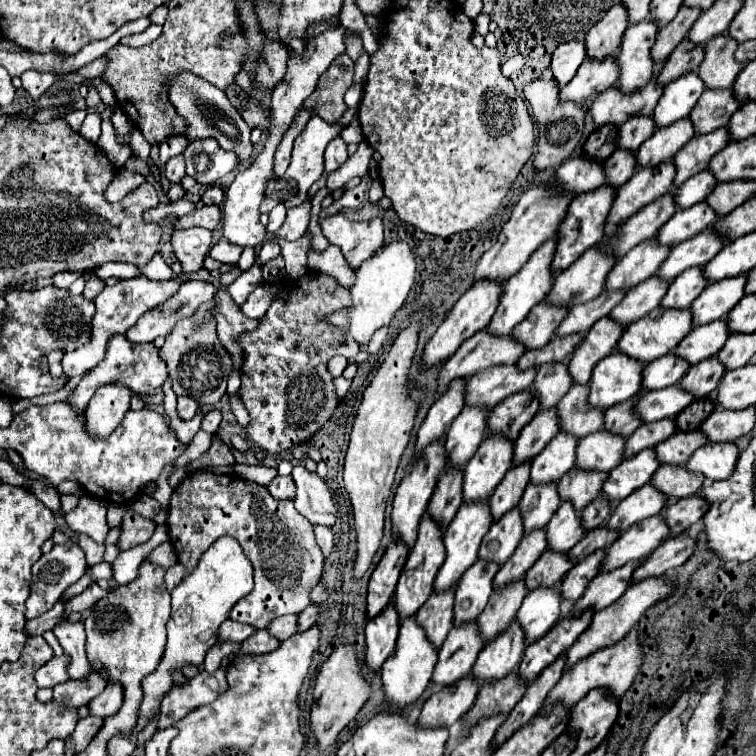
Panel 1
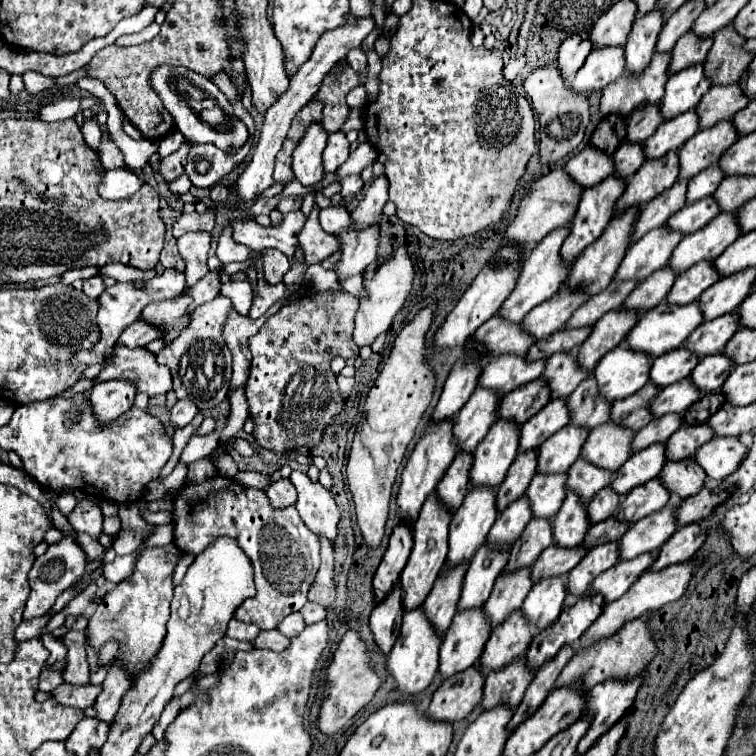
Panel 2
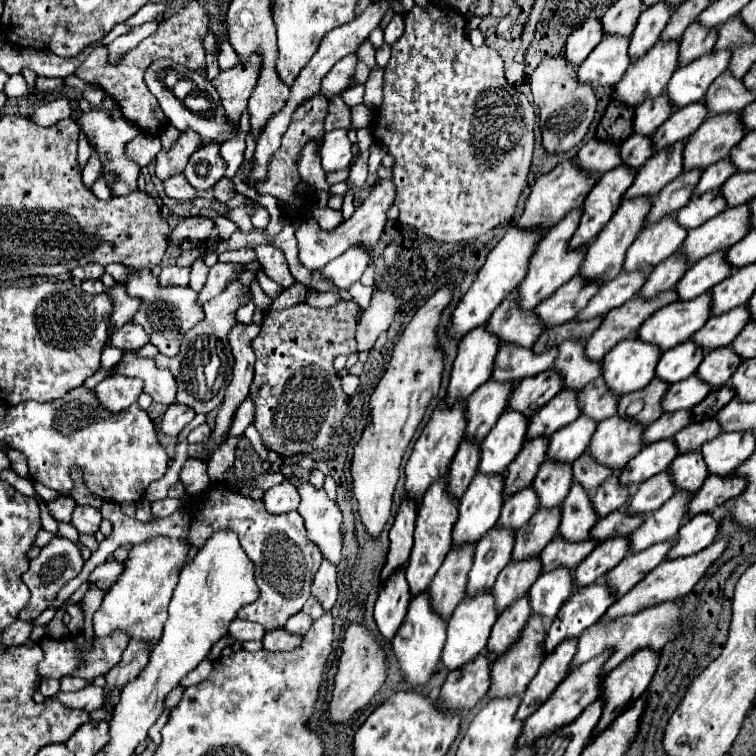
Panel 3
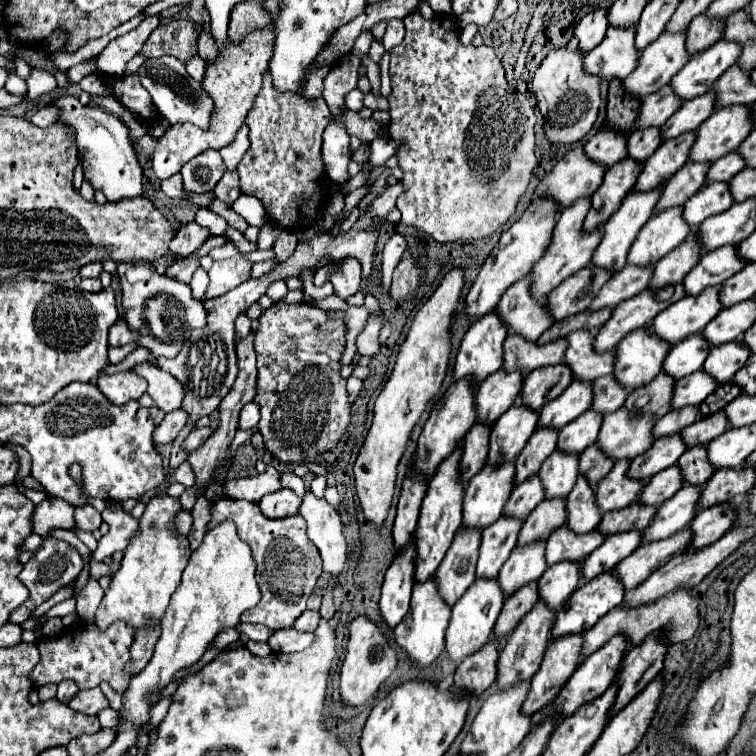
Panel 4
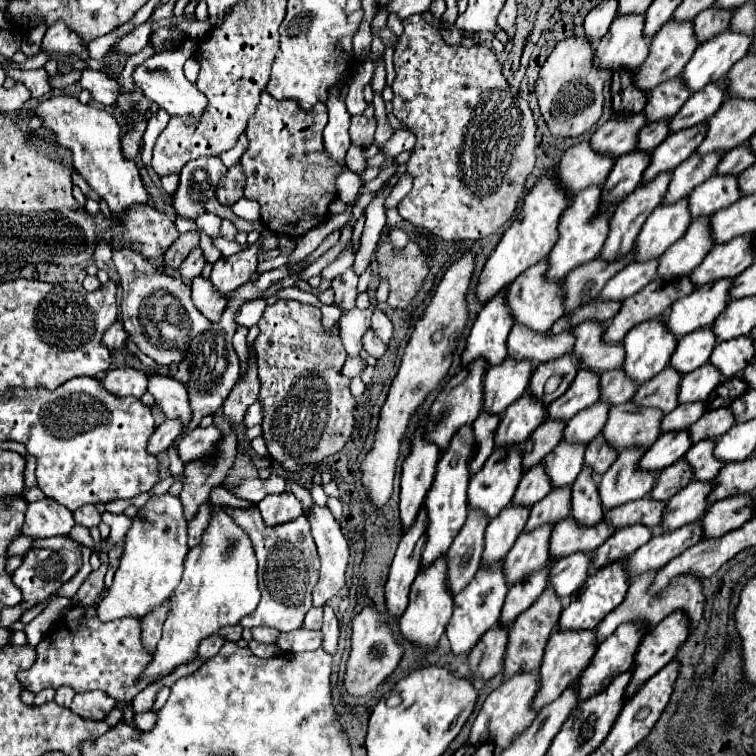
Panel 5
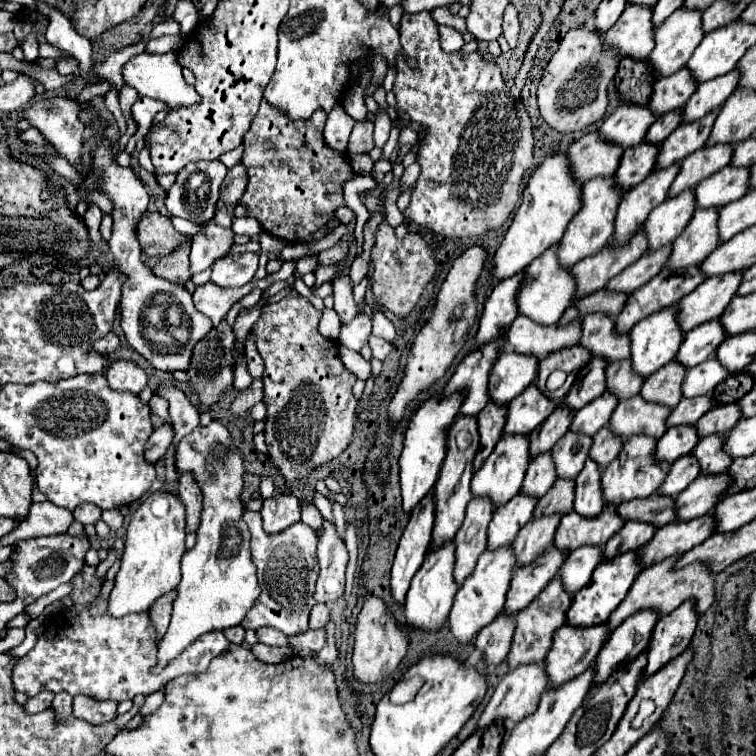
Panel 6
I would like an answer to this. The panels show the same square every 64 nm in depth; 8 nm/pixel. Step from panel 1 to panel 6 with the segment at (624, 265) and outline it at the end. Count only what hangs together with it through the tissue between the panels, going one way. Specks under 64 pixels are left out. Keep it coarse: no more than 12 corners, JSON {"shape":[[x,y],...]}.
{"shape":[[694,188],[666,198],[644,222],[648,250],[674,242],[696,210]]}

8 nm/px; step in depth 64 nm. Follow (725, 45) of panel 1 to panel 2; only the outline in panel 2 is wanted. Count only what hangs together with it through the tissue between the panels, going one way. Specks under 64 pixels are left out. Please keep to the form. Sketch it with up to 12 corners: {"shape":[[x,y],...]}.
{"shape":[[732,24],[706,58],[712,84],[738,82],[754,54]]}

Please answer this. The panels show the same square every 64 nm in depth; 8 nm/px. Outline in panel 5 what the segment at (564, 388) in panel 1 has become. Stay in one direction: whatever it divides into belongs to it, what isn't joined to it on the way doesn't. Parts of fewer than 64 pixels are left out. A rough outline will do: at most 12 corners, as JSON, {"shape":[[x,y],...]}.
{"shape":[[606,322],[574,328],[580,366],[600,374],[620,368],[622,342],[604,342]]}

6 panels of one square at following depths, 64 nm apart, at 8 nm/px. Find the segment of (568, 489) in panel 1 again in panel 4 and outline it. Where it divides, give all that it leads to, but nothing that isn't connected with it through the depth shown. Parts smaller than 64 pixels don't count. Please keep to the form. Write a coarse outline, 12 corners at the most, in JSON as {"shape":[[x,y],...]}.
{"shape":[[598,444],[580,454],[580,474],[600,482],[614,466]]}

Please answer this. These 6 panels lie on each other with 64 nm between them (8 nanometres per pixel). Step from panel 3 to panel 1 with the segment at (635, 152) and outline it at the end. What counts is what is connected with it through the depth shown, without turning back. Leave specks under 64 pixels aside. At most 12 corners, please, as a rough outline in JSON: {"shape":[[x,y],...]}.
{"shape":[[624,148],[604,162],[608,184],[620,188],[636,172],[636,156]]}

